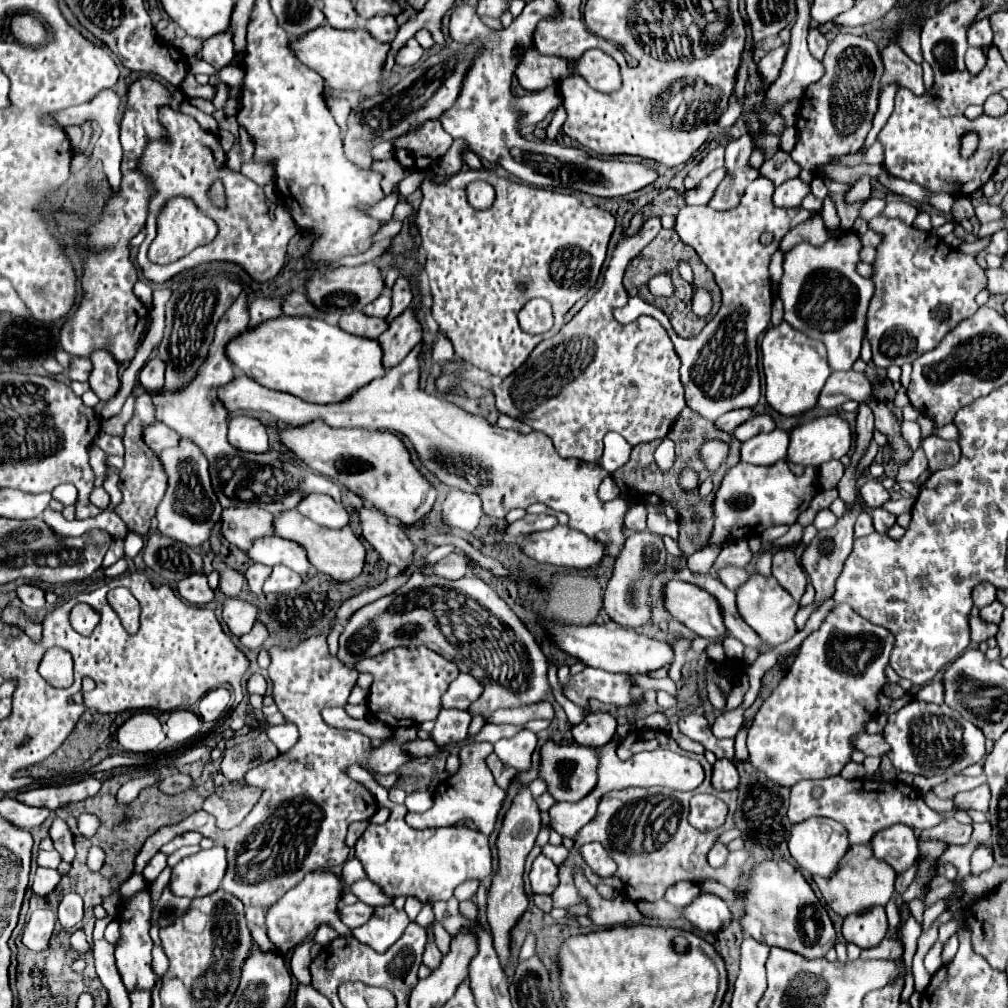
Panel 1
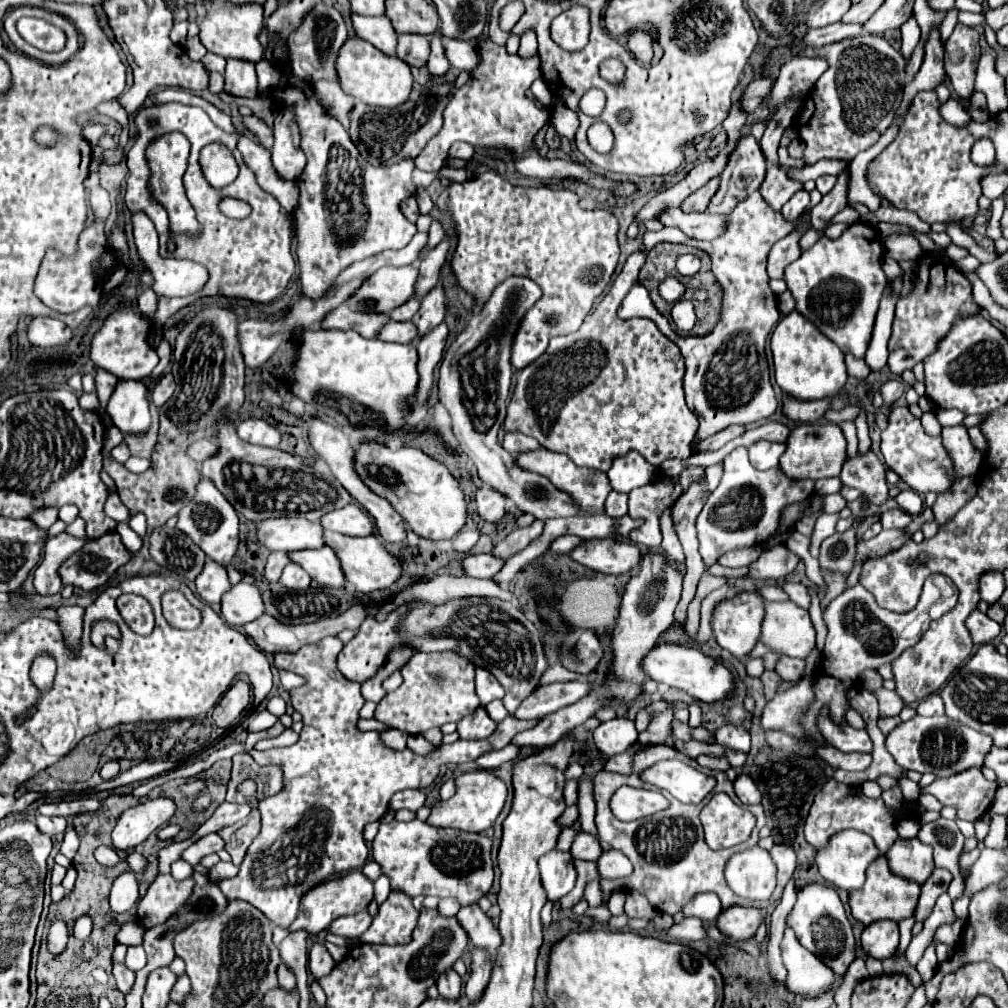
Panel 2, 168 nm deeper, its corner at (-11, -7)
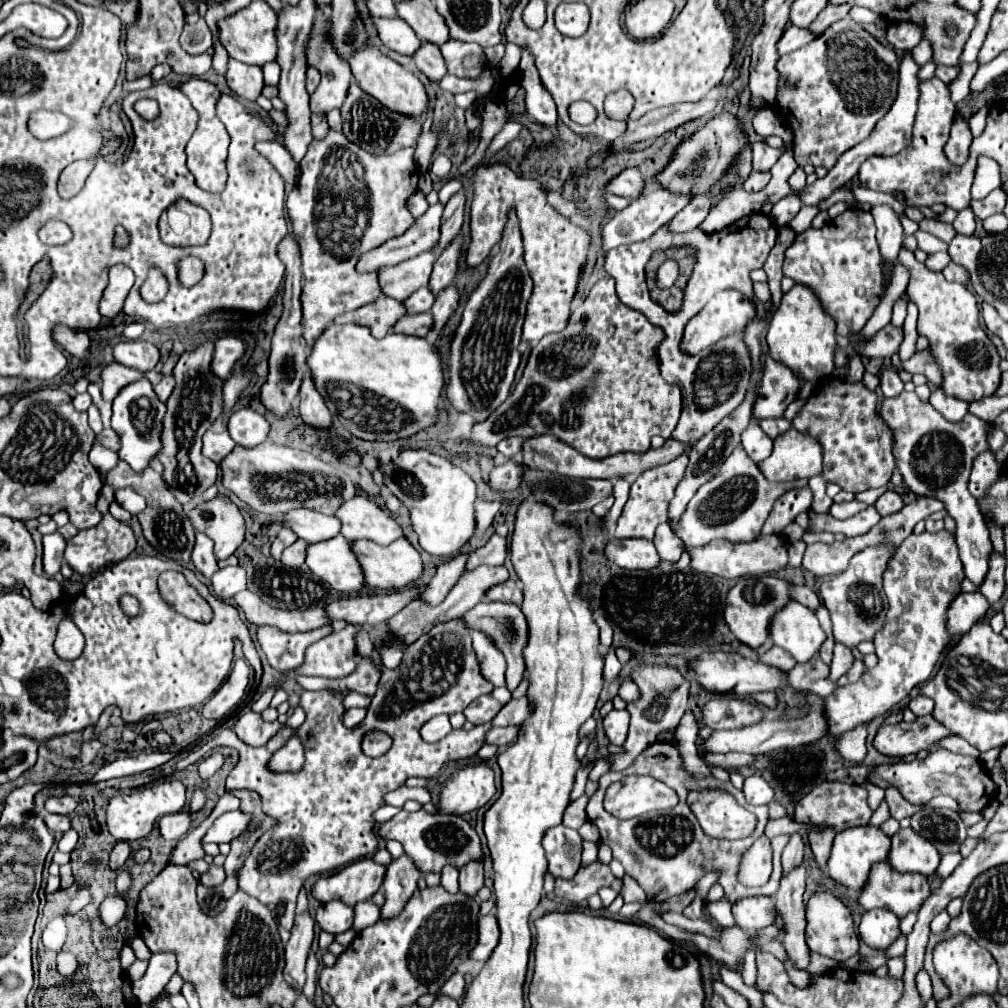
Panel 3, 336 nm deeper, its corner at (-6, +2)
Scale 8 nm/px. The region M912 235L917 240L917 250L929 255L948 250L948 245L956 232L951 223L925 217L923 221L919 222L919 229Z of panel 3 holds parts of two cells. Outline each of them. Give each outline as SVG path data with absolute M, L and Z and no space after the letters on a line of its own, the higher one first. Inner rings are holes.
M925 217L923 221L919 222L919 229L924 230L928 234L933 234L939 240L946 242L947 245L951 243L956 232L951 226L951 223L942 222L940 220L932 220Z
M917 229L912 235L915 236L917 240L917 250L919 249L926 252L927 255L948 250L946 242L939 240L939 238L933 236L933 234L924 232L924 230Z

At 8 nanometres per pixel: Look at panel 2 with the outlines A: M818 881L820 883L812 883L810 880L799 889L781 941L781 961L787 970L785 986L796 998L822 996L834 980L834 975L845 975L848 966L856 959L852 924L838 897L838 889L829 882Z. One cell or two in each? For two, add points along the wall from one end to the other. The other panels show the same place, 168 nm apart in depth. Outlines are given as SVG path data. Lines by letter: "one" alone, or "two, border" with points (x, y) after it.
A: two, border (786, 926), (792, 929), (794, 936), (807, 950), (813, 952), (835, 973)

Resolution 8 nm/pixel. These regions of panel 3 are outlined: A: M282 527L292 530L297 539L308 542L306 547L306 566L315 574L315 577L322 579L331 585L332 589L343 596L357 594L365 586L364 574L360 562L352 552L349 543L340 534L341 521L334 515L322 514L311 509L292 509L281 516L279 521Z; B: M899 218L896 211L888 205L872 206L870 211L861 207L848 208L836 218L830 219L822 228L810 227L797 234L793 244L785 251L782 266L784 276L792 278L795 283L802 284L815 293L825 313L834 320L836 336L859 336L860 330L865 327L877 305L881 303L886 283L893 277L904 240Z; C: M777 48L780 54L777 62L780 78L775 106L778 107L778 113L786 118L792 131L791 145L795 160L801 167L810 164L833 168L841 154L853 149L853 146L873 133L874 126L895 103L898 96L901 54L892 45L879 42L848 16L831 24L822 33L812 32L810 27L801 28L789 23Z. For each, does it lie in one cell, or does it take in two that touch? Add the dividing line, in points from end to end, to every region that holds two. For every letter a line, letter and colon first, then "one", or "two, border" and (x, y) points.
A: two, border (339, 533), (324, 540), (308, 543)
B: two, border (870, 210), (875, 227), (875, 238), (882, 259), (882, 274), (885, 283)
C: two, border (821, 35), (789, 53), (780, 55)

